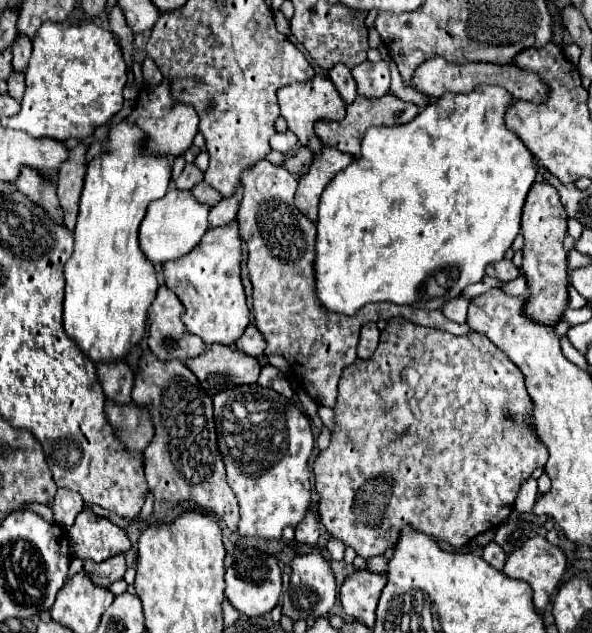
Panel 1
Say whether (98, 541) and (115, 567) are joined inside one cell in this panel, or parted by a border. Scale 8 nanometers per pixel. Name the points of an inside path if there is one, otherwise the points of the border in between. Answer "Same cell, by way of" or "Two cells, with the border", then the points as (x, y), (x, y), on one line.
Two cells, with the border (85, 560), (93, 560), (95, 561), (95, 563), (101, 563), (101, 561), (109, 560), (111, 557), (114, 557), (115, 555), (124, 554)

